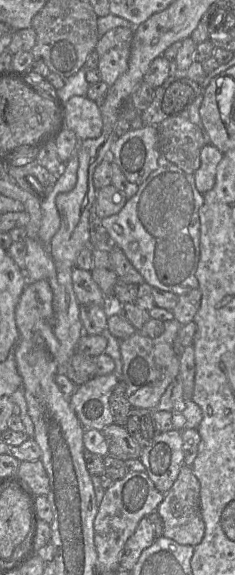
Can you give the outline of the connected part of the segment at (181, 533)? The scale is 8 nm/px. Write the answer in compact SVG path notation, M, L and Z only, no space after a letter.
M185 466L157 510L163 520L163 536L181 545L198 545L205 534L201 516L200 482L192 467Z

